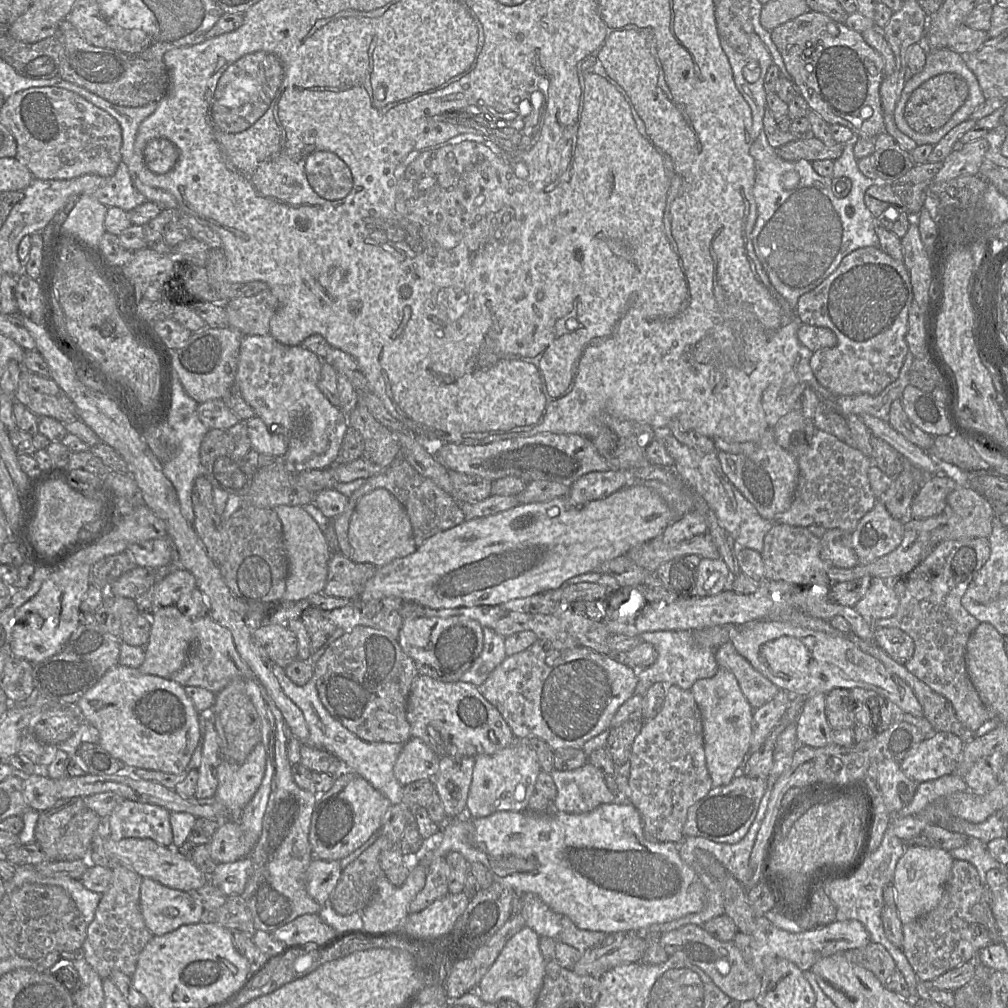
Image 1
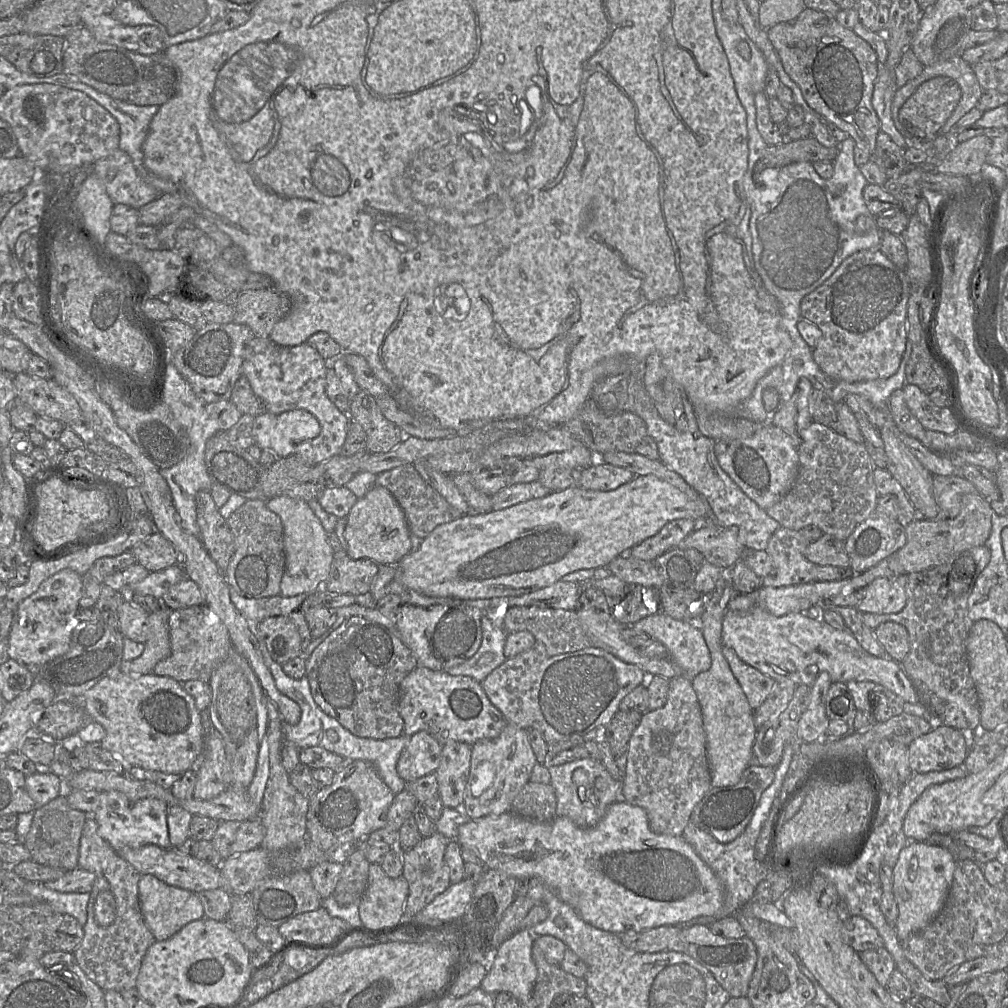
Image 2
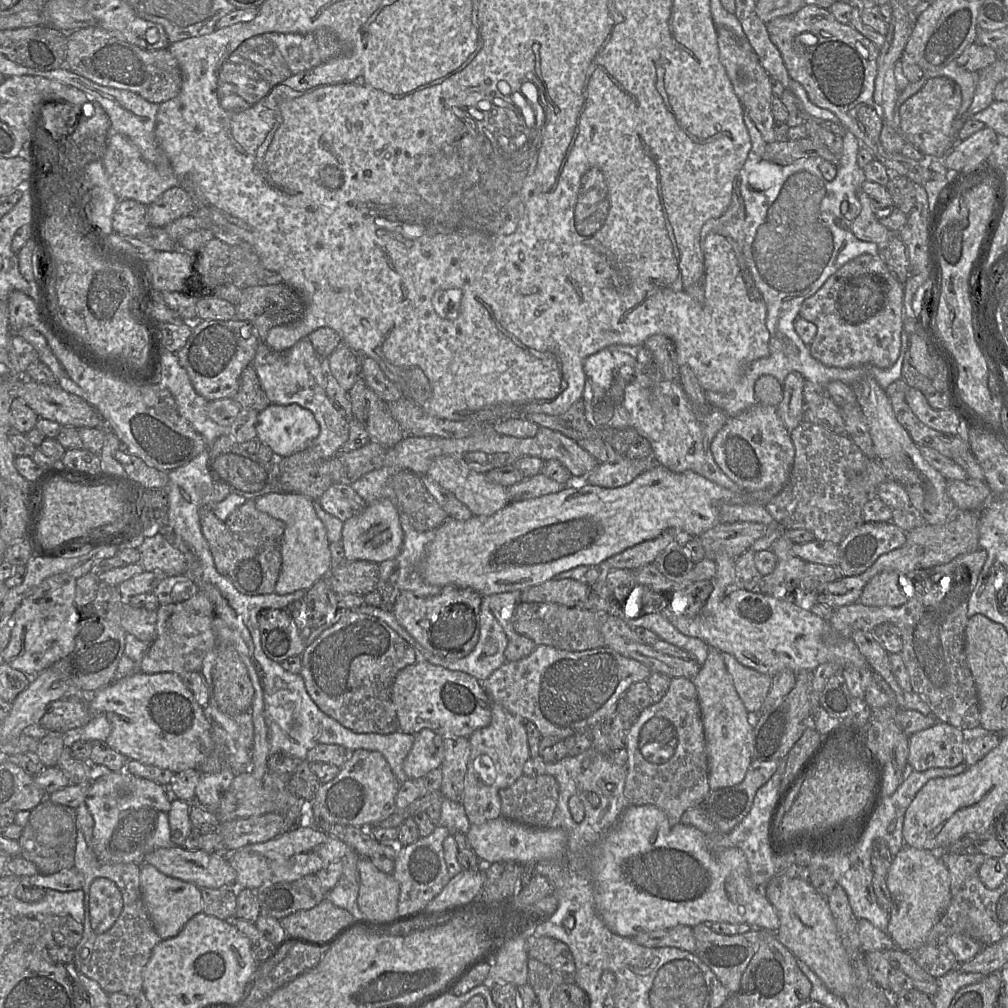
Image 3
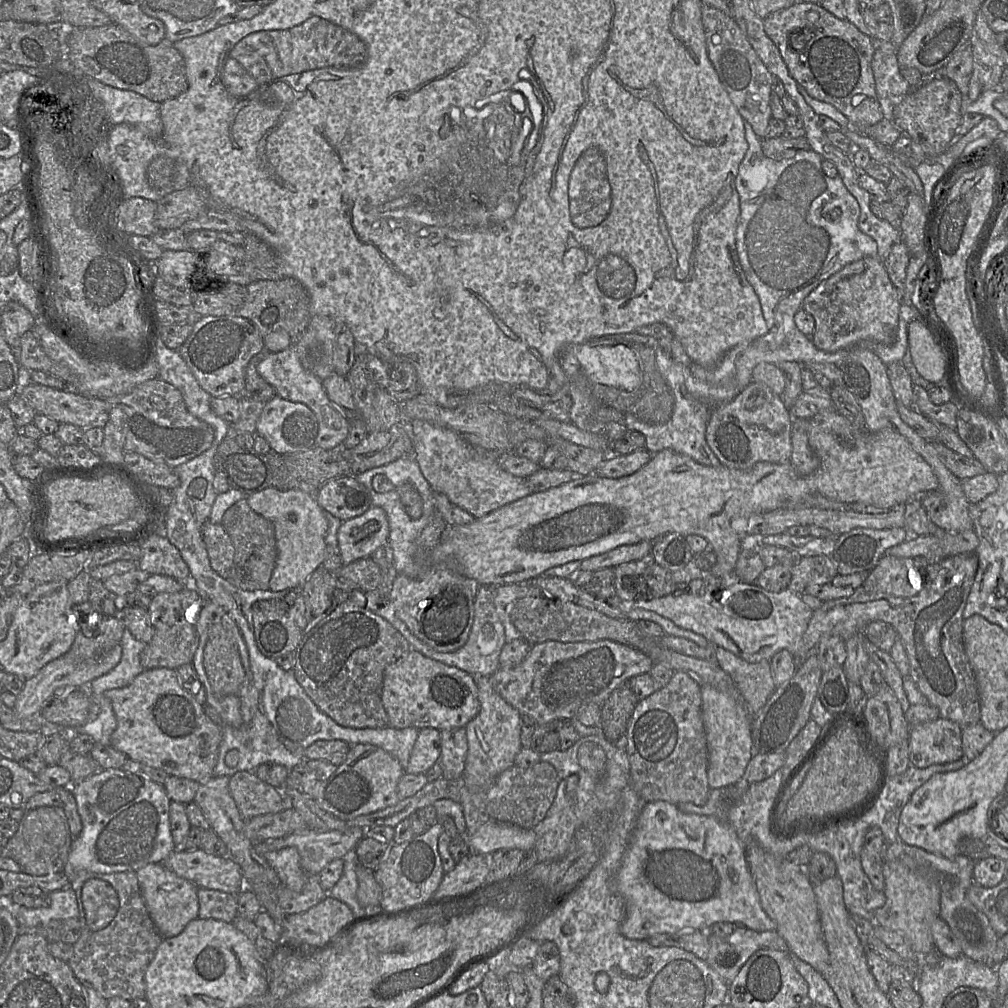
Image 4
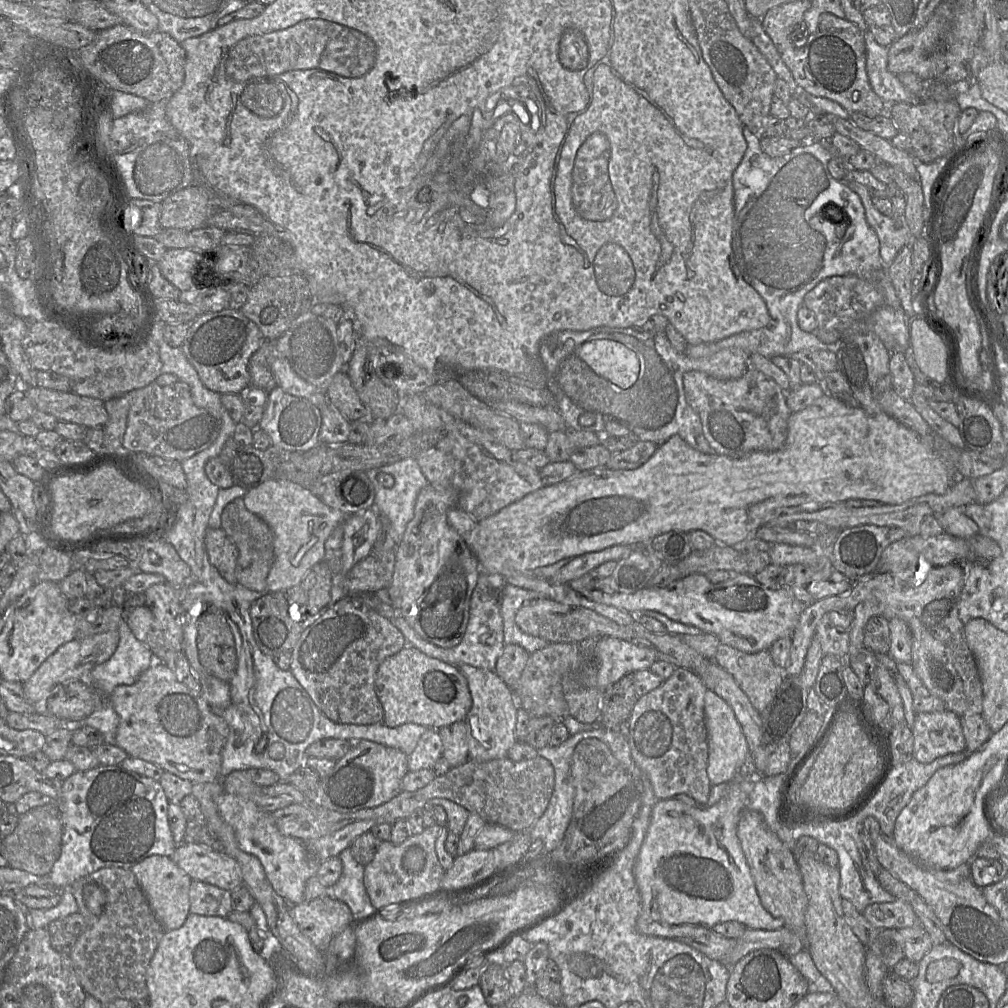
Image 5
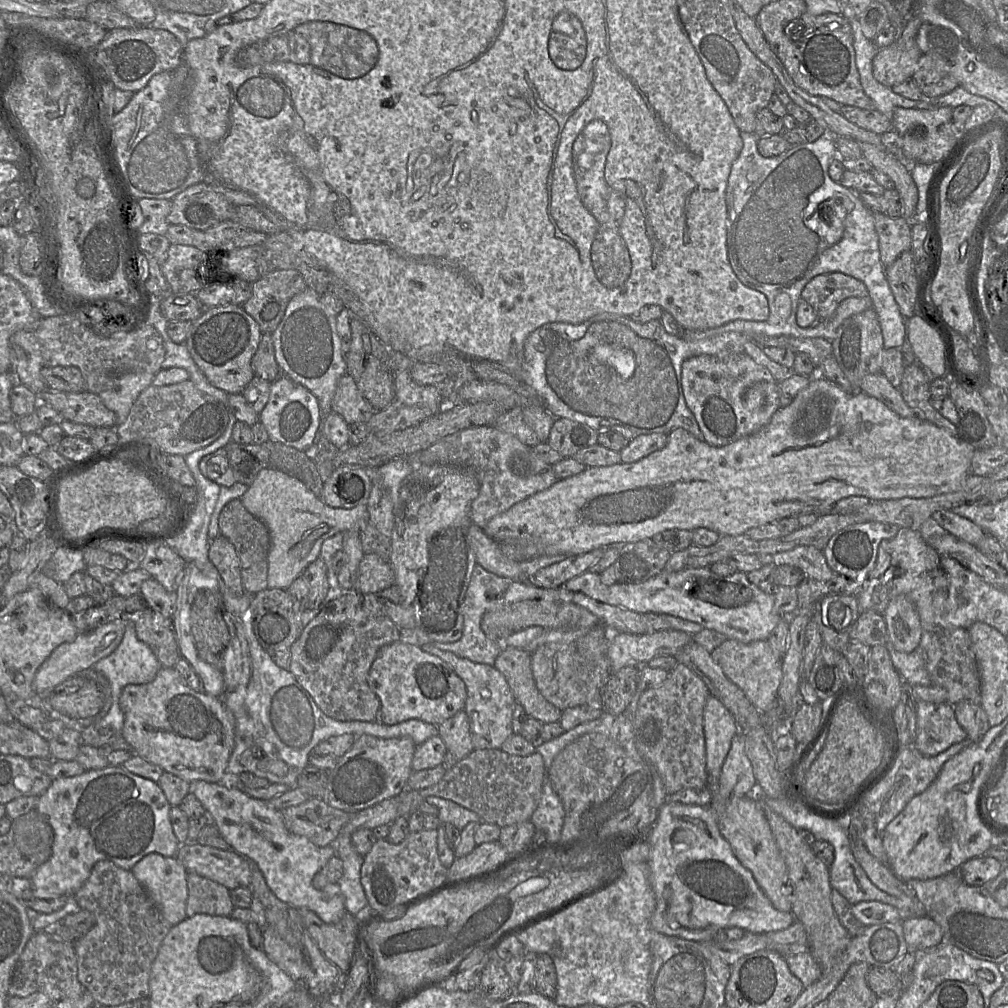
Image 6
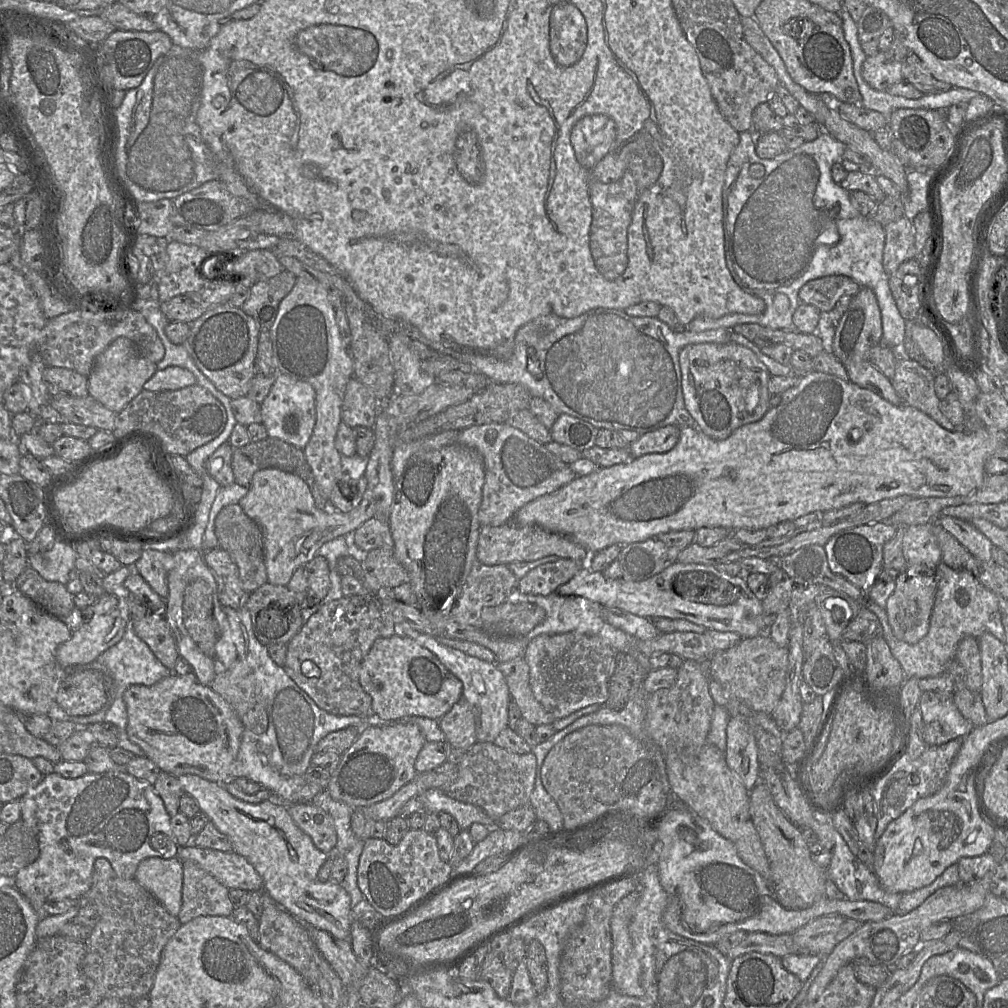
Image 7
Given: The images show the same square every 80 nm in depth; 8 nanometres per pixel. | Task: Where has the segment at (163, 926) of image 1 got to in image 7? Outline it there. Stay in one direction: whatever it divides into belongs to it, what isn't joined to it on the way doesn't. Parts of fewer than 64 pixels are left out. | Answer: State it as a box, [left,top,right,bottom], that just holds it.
[134,857,183,917]

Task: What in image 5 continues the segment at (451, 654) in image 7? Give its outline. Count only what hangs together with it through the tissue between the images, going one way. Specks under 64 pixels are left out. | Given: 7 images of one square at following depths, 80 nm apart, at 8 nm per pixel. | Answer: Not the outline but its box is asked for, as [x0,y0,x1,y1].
[458,664,519,762]

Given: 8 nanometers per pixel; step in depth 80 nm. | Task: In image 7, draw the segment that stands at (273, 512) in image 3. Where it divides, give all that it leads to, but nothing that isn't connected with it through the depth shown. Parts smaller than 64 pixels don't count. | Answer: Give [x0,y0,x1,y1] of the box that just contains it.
[238,468,376,586]

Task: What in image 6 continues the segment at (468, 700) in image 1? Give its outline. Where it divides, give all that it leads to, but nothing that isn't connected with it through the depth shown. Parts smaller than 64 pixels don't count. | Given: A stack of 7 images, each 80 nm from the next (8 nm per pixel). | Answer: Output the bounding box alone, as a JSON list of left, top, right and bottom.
[368,640,467,726]

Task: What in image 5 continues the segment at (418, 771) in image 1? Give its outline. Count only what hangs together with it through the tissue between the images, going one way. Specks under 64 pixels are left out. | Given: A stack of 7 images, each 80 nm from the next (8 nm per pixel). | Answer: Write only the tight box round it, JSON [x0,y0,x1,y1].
[408,728,443,771]

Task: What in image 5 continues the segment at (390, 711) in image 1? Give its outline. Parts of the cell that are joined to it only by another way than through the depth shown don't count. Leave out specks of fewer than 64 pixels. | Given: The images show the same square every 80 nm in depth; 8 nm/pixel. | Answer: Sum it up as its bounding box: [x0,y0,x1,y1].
[290,592,407,725]

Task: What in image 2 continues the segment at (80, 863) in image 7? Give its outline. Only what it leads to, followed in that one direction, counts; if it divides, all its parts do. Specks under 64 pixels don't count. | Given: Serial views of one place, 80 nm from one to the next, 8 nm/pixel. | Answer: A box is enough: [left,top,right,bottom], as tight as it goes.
[93,791,171,852]

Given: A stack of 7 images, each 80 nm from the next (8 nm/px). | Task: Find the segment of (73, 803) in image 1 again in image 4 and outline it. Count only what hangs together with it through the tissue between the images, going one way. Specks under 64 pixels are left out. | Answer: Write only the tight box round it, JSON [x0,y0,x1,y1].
[3,806,73,876]

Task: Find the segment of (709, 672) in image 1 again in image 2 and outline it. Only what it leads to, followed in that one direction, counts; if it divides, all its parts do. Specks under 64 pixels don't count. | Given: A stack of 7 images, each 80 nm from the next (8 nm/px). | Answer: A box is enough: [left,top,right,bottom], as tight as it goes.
[632,613,711,681]

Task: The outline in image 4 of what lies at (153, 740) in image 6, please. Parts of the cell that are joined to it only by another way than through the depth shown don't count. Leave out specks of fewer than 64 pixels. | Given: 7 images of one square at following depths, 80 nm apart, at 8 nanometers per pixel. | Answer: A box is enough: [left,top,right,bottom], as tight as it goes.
[105,668,222,783]

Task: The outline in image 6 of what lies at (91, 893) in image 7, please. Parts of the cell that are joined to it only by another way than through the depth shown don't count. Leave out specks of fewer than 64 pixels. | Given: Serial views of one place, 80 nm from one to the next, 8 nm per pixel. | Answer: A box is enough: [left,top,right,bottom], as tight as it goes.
[73,860,171,1006]

